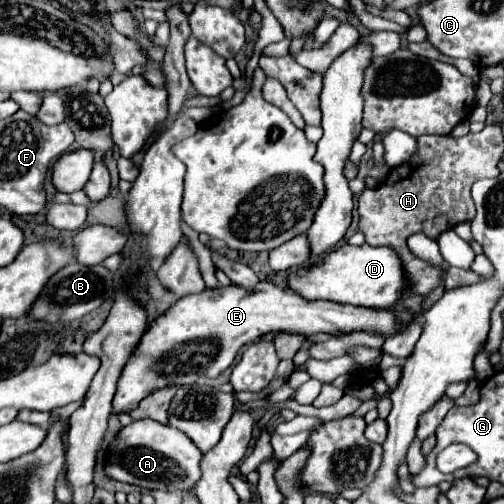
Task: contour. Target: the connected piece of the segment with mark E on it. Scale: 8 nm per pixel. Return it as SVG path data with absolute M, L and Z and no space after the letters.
M259 282L253 290L239 288L237 284L231 286L219 286L215 290L203 290L199 294L187 296L177 300L163 316L159 316L143 334L137 350L129 358L127 366L123 368L123 374L117 384L117 394L113 398L113 414L131 412L139 406L139 402L149 396L151 392L163 388L163 386L189 386L195 384L199 378L215 378L225 368L231 366L237 352L243 344L253 342L255 338L263 334L301 334L305 338L315 334L351 334L351 332L375 332L383 338L391 336L391 332L397 332L401 328L401 322L395 318L391 310L379 310L379 308L363 308L353 304L339 304L339 302L327 302L327 300L303 300L295 292L287 292L273 282Z

